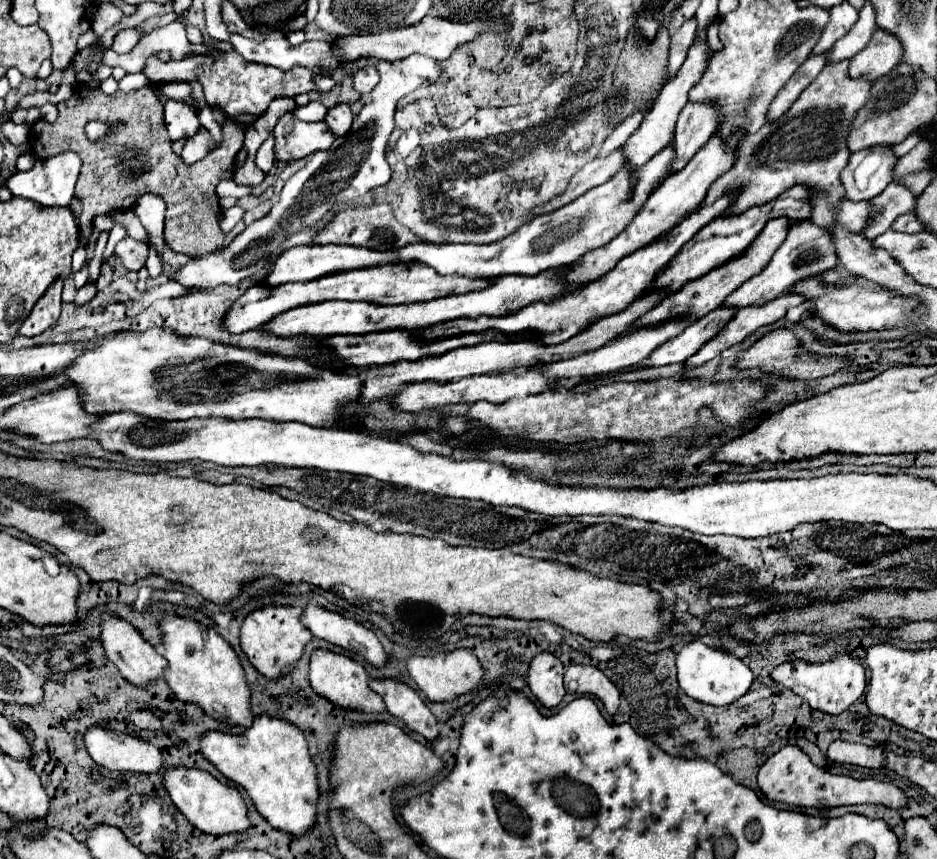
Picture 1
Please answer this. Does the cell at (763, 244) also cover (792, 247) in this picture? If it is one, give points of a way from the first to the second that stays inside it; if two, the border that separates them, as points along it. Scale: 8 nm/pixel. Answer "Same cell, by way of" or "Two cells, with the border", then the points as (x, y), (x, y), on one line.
Two cells, with the border (761, 272), (762, 269), (766, 268), (766, 265), (769, 265), (774, 253), (777, 252), (781, 244), (786, 240), (791, 226)

